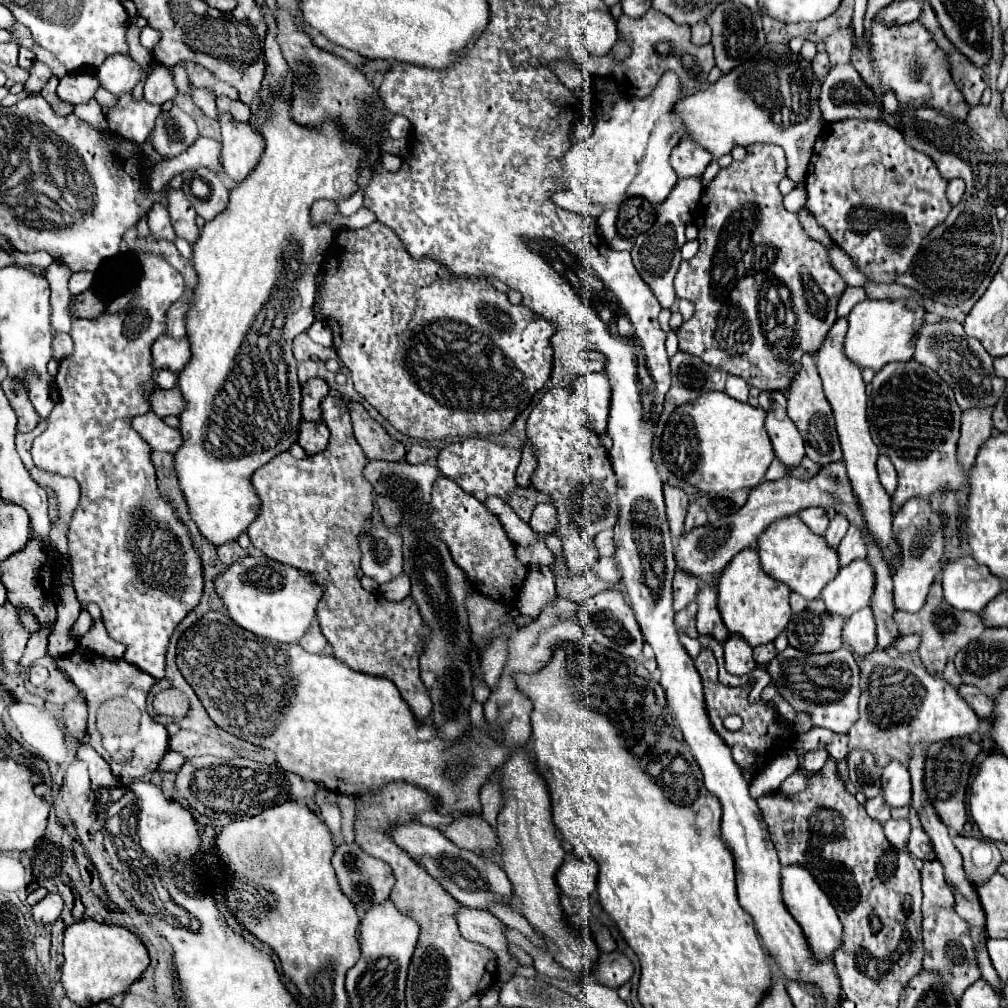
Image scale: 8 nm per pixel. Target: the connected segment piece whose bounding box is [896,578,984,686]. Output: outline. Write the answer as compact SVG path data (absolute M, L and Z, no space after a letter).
M940 578L932 584L928 600L922 606L922 610L916 614L896 612L896 624L902 634L920 634L922 644L918 648L918 654L932 674L938 674L956 686L964 684L962 678L958 676L958 670L954 668L954 656L960 648L964 648L966 644L970 644L972 640L976 640L976 636L980 636L984 632L984 622L980 620L980 616L974 616L970 612L962 612L962 610L956 610L950 606L942 596L942 580Z

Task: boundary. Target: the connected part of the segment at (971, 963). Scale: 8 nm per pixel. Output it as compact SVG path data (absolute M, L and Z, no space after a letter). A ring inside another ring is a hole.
M940 860L924 862L922 868L922 890L924 890L924 904L922 904L922 928L924 928L924 968L940 972L942 980L948 984L954 996L962 996L970 984L980 978L980 968L976 960L976 946L970 938L970 926L964 918L954 912L954 894L946 884L944 868Z

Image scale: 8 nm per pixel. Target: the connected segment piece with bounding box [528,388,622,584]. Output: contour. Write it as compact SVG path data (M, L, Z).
M564 388L548 390L528 418L528 440L536 454L536 470L530 478L538 492L552 498L556 508L556 530L554 534L562 540L562 548L568 566L574 574L594 568L598 576L610 584L618 584L622 573L613 557L600 557L596 550L596 534L610 530L618 518L616 500L616 476L610 464L610 456L600 444L594 430L588 428L584 416L580 416L568 400L572 392Z

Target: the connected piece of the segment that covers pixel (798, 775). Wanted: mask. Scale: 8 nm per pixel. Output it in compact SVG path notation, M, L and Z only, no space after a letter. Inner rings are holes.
M800 768L800 770L796 770L792 776L788 776L778 790L780 790L780 792L786 792L786 794L796 794L796 792L800 792L800 790L806 788L810 776L812 776L810 772L806 772L806 770Z

